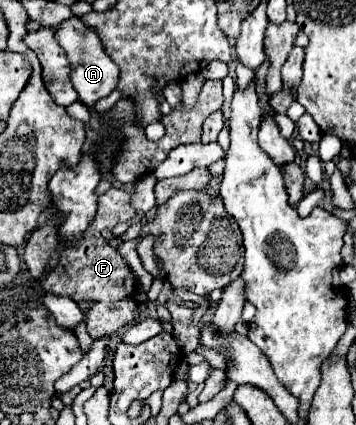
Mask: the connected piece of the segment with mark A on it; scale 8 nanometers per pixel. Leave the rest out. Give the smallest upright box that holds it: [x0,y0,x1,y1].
[53,16,119,106]

